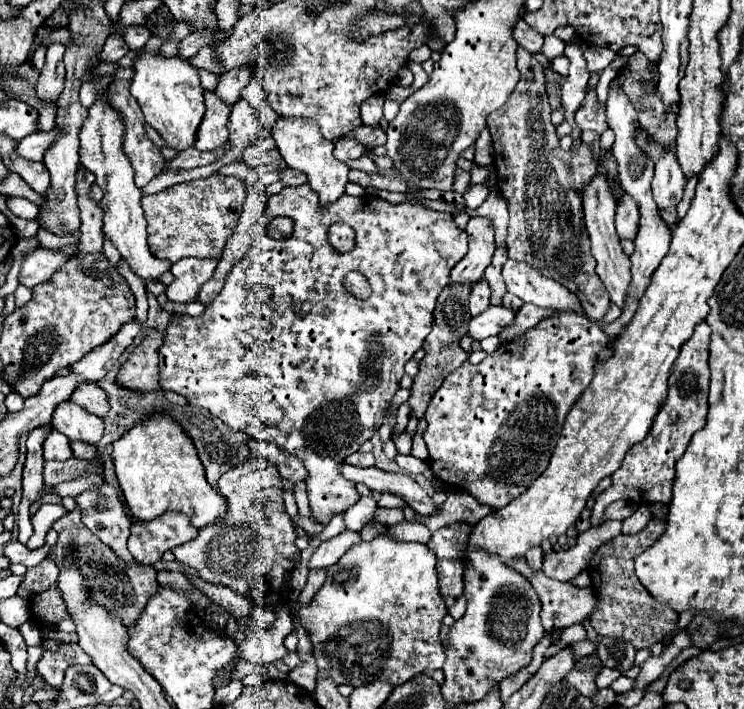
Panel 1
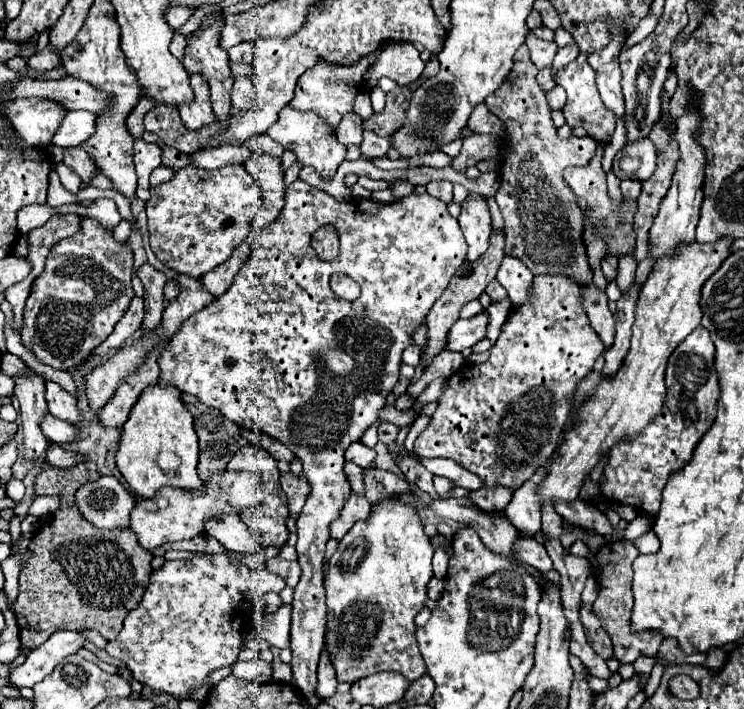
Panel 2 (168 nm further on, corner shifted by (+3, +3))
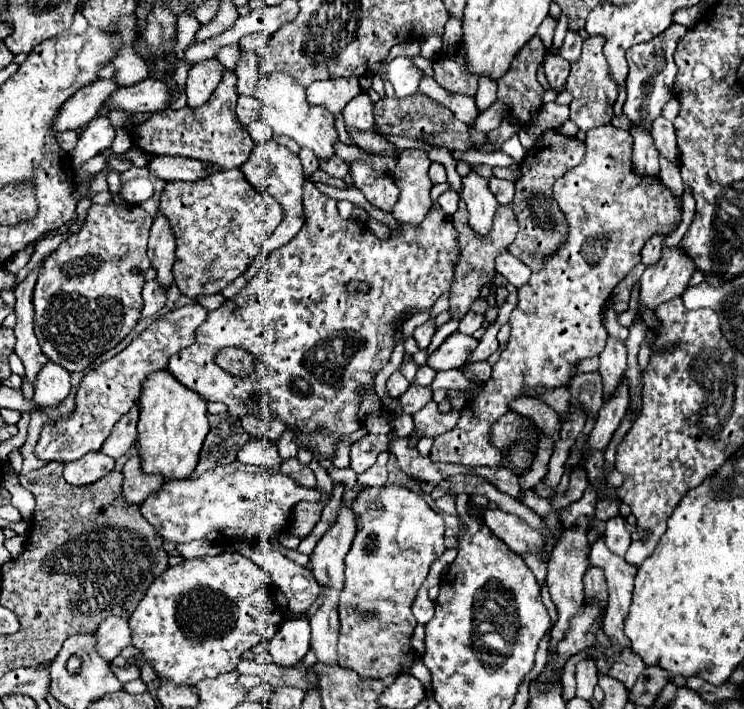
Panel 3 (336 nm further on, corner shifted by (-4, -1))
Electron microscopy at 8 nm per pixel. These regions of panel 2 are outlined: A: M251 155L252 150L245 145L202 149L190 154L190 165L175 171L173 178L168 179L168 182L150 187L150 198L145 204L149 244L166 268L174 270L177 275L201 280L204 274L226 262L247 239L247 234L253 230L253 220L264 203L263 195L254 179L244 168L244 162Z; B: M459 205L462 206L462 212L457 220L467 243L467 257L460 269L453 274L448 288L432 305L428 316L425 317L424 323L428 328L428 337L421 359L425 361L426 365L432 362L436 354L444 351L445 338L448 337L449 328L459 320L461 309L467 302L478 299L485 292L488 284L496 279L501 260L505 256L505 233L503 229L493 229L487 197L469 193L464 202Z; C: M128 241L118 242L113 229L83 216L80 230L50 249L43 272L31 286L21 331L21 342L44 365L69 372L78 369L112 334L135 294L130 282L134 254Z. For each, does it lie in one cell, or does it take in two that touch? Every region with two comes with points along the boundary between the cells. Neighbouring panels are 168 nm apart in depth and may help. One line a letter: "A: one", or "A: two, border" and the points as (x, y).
A: two, border (190, 165), (202, 169), (212, 169), (230, 163), (243, 165)
B: two, border (493, 229), (489, 233), (486, 249), (474, 261), (466, 261)
C: one

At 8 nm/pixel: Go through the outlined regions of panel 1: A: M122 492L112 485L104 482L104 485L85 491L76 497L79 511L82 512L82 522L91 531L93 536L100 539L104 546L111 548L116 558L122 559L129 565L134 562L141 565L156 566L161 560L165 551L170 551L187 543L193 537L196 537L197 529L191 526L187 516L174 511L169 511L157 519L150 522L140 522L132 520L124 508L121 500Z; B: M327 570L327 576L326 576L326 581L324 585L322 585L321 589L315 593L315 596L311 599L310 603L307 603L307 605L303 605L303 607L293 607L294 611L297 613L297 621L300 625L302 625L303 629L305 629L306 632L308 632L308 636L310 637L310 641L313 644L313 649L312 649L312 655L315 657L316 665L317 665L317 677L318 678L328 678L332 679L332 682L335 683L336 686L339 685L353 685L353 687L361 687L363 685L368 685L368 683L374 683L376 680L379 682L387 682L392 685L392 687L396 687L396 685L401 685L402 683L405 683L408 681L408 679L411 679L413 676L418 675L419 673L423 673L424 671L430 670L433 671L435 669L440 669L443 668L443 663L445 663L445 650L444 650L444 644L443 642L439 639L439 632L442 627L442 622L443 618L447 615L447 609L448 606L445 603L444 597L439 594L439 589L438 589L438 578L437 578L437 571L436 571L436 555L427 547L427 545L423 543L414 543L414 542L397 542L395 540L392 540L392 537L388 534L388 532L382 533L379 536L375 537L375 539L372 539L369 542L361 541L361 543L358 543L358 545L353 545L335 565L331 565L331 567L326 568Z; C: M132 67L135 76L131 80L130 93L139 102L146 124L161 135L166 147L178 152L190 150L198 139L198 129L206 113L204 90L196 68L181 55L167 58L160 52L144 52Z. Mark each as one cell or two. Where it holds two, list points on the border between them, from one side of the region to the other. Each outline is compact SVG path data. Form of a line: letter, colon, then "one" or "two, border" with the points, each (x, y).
A: two, border (132, 523), (129, 527), (127, 548), (136, 561)
B: one
C: one

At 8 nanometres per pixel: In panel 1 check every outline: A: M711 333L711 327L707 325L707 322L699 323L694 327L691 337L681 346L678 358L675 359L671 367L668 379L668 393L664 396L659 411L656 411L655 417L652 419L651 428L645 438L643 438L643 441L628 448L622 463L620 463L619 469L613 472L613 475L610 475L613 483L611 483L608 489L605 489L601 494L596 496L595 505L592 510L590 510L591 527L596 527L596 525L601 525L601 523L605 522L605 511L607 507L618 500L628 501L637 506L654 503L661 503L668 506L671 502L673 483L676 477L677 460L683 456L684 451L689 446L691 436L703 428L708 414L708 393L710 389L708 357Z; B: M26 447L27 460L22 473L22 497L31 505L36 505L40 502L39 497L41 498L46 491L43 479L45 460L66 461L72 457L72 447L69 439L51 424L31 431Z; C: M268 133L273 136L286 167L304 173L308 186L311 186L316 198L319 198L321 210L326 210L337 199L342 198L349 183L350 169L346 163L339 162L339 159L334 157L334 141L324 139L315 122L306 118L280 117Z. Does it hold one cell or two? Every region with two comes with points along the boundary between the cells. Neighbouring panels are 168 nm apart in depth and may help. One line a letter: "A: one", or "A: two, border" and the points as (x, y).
A: one
B: two, border (51, 425), (41, 445), (42, 454), (45, 459)
C: one

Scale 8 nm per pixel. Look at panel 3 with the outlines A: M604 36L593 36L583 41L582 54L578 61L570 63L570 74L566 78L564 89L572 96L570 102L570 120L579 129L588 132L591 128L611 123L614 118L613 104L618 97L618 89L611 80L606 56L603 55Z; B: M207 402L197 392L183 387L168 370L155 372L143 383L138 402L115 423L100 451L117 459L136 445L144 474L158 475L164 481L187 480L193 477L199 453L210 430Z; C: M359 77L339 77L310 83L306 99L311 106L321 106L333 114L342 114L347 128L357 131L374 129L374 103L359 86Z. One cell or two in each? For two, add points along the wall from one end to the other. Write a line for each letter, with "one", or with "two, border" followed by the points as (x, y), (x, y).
A: one
B: two, border (138, 402), (139, 413), (136, 423), (136, 444)
C: two, border (361, 90), (341, 110), (342, 113)

